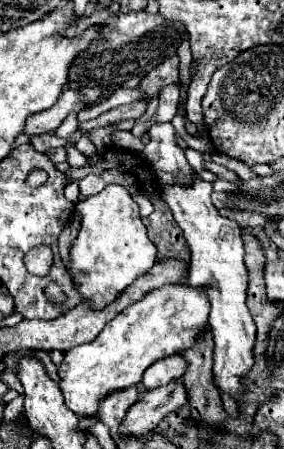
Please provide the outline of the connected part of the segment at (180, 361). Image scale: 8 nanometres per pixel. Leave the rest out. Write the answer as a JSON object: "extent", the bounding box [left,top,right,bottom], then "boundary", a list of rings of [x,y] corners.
{"extent":[143,355,187,389],"boundary":[[[171,355],[171,359],[161,359],[159,363],[153,363],[145,375],[143,385],[145,389],[155,389],[159,385],[167,385],[173,379],[181,379],[187,371],[187,361],[181,355]]]}

